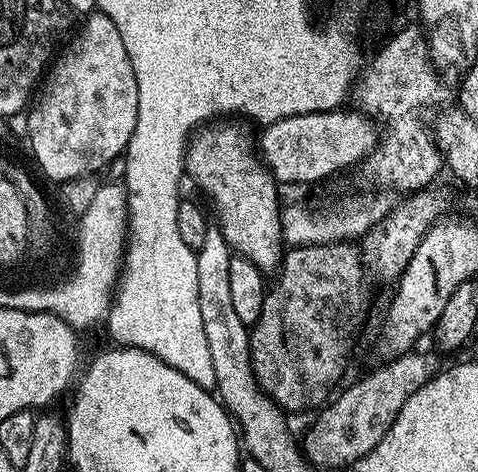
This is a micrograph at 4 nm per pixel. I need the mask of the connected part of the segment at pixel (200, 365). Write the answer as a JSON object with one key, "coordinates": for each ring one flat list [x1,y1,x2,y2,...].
{"coordinates":[[172,189,169,198,157,205,160,215,147,209,143,219,139,219,138,206,128,206,125,258,105,326,116,344,148,351,185,373,189,381,214,392,217,384,213,357,209,357,209,341,205,337,205,325,201,325,201,305,197,297,196,248,185,245,181,233,177,233,180,198,180,192]]}

